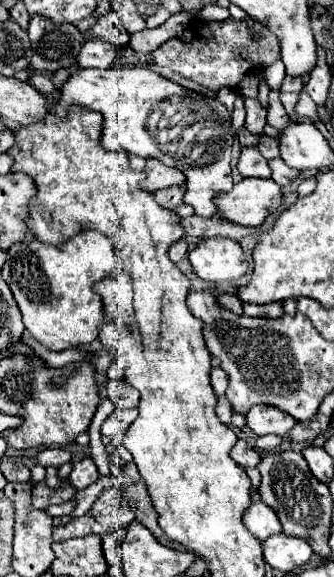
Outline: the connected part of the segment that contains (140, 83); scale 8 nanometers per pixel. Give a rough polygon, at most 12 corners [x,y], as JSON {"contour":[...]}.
{"contour":[[149,66],[85,68],[61,88],[103,114],[101,146],[185,174],[213,216],[233,188],[231,112]]}

